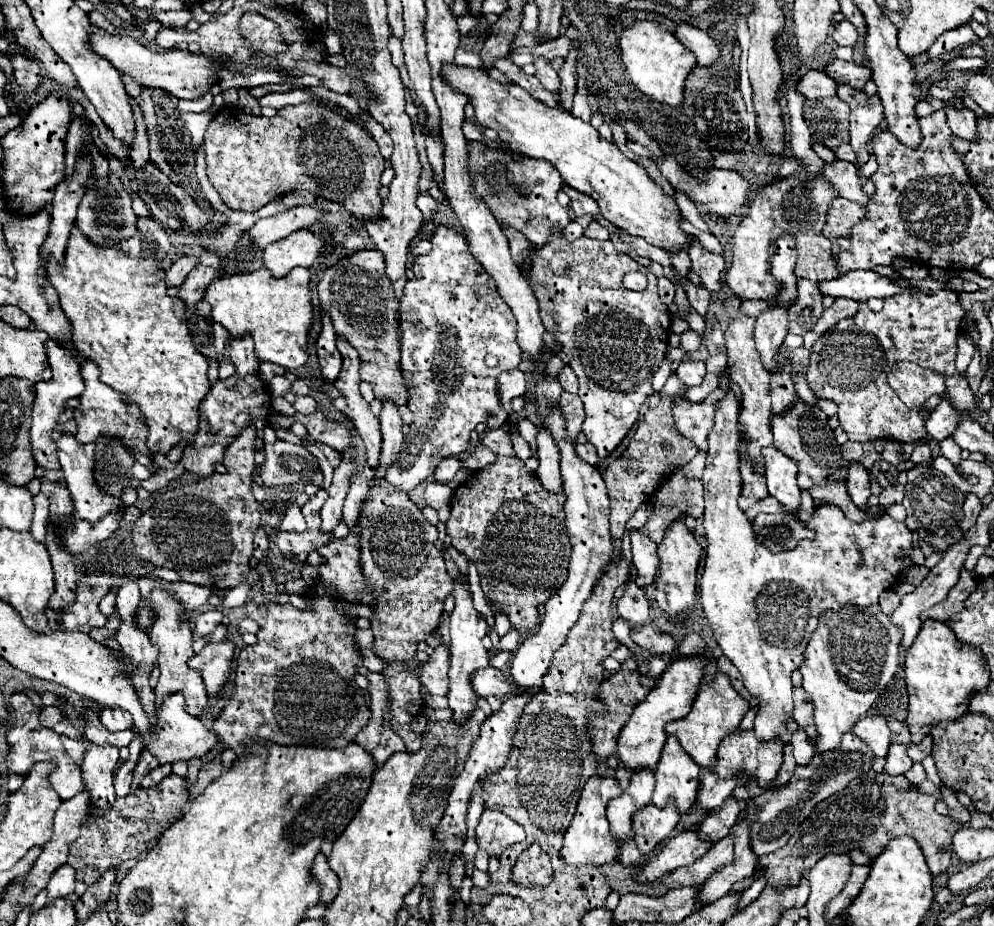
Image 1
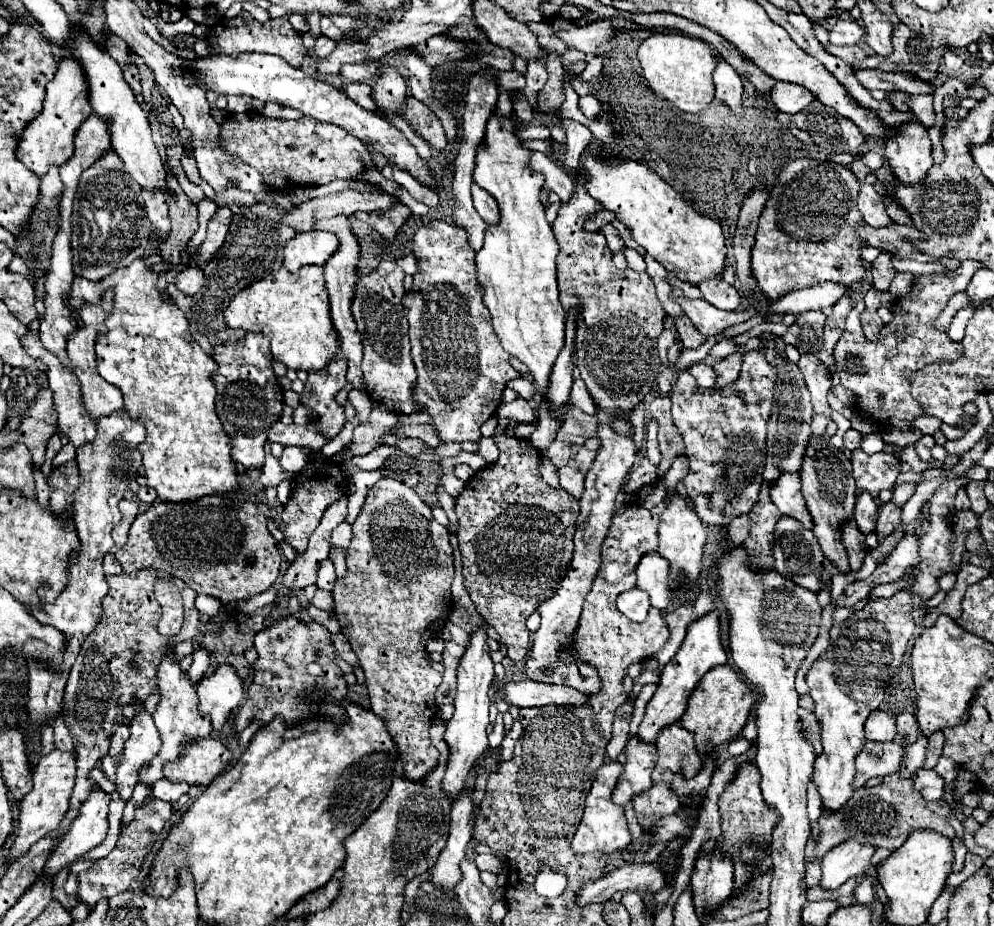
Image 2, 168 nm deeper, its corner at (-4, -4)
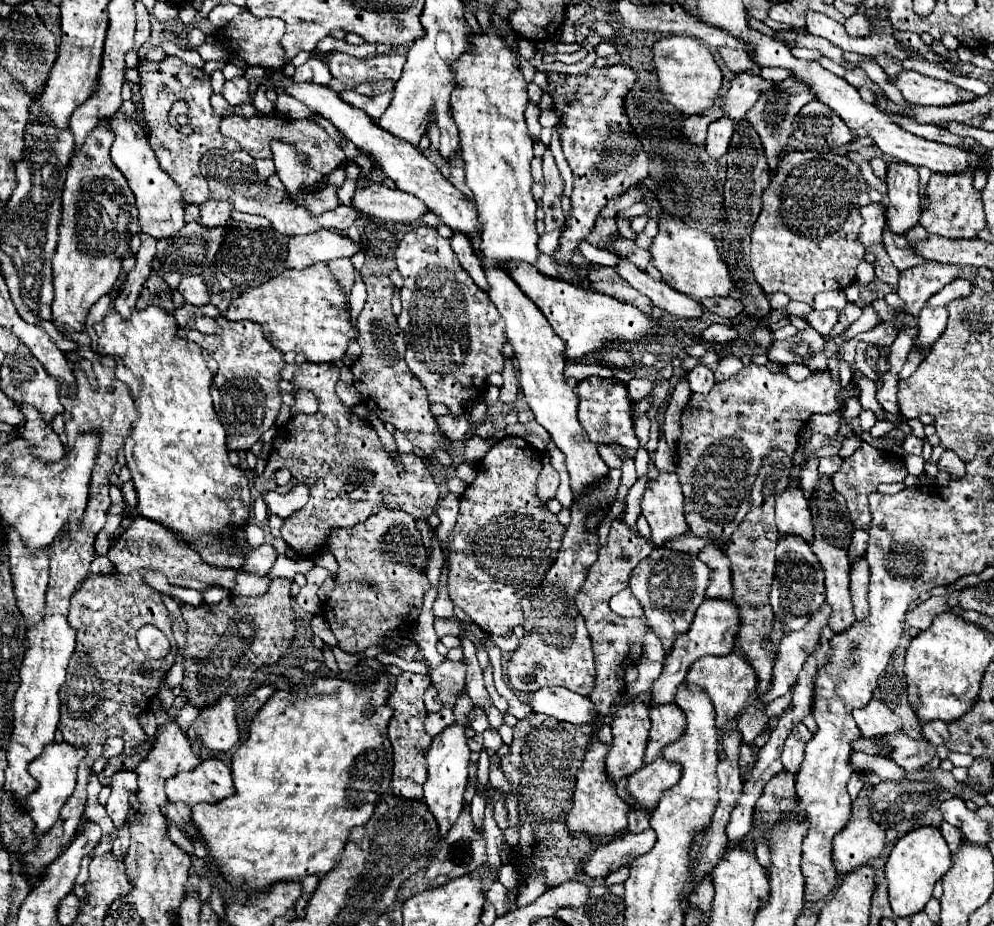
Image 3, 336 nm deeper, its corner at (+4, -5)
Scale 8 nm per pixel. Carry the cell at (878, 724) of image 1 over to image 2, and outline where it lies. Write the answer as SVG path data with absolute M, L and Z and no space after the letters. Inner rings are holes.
M875 710L873 716L867 718L864 726L864 733L867 740L876 742L893 741L895 734L897 734L897 730L895 730L895 718L893 718L891 714L887 714L887 712ZM877 714L879 714L879 718L885 720L885 722L877 722L877 724L873 724L871 718L877 718Z

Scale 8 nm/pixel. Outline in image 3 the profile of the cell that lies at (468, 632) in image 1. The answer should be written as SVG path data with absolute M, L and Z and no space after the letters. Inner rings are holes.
M463 691L457 699L457 705L453 709L457 723L447 727L445 731L441 731L437 737L433 737L431 749L427 751L427 781L423 785L425 789L425 803L429 807L429 811L433 813L433 817L437 819L439 825L439 837L447 837L449 829L455 825L459 813L463 811L463 793L467 789L467 763L469 763L469 747L467 747L467 737L465 737L465 727L469 725L469 721L465 719L465 715L473 709L471 699L467 697L467 693Z

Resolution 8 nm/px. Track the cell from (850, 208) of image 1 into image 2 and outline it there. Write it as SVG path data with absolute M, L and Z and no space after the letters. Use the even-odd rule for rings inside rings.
M863 222L861 226L857 226L857 234L859 234L859 238L863 238L865 244L893 252L899 258L911 258L911 250L915 250L913 244L907 242L905 238L923 238L923 234L917 232L915 228L895 224L895 222L891 222L889 226L883 226L883 228L873 228L867 222Z

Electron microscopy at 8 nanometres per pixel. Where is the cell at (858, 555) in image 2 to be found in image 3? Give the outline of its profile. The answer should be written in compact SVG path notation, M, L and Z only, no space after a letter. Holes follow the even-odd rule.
M857 559L851 567L851 599L855 605L857 621L863 621L869 615L867 589L869 589L869 567L865 559Z

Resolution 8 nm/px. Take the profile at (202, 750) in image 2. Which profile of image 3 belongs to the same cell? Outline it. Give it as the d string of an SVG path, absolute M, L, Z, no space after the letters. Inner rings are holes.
M205 759L195 771L189 773L177 773L165 783L165 793L169 803L185 803L187 807L193 807L197 803L217 803L229 795L235 793L233 779L231 779L231 769L219 761L219 759Z

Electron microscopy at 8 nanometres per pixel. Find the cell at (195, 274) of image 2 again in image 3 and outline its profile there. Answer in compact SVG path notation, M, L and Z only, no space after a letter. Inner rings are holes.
M201 275L183 277L181 285L179 285L179 293L185 297L187 303L197 305L197 307L209 303L209 293L207 293L207 287L205 287Z

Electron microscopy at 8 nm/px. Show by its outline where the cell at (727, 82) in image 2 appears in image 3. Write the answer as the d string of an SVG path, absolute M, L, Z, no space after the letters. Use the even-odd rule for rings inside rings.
M723 117L709 125L705 149L711 155L711 159L721 159L727 153L731 135L733 135L733 121L729 117Z

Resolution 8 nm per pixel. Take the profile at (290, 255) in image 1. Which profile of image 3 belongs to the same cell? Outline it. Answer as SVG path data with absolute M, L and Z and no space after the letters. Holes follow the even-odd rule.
M317 231L309 235L295 235L289 239L287 265L291 269L305 269L319 261L333 261L341 257L353 257L363 247L351 237L335 231Z

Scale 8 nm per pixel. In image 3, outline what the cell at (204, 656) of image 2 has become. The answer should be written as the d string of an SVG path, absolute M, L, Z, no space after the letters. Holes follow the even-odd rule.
M187 703L183 709L181 709L181 713L177 715L177 725L183 729L183 731L187 731L189 729L189 725L195 721L195 717L197 717L197 709L193 709L193 705L191 703Z

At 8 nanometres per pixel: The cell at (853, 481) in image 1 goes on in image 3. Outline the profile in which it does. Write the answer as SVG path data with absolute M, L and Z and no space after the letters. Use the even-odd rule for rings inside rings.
M855 531L853 533L853 539L851 539L851 545L849 545L849 559L861 559L865 557L865 551L867 551L867 541L869 541L869 533L867 531Z

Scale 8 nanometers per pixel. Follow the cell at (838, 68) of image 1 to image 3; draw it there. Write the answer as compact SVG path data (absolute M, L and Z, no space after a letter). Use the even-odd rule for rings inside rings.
M901 71L897 79L891 79L903 97L919 105L955 105L973 101L977 95L965 91L953 83L945 83L933 77L919 75L917 71Z

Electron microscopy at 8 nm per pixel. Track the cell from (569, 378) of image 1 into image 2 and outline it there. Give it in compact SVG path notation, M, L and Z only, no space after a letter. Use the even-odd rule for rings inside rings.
M579 378L579 380L573 380L573 388L571 388L571 404L577 406L579 410L583 410L585 414L595 414L595 402L591 400L587 388L585 388L585 382Z

